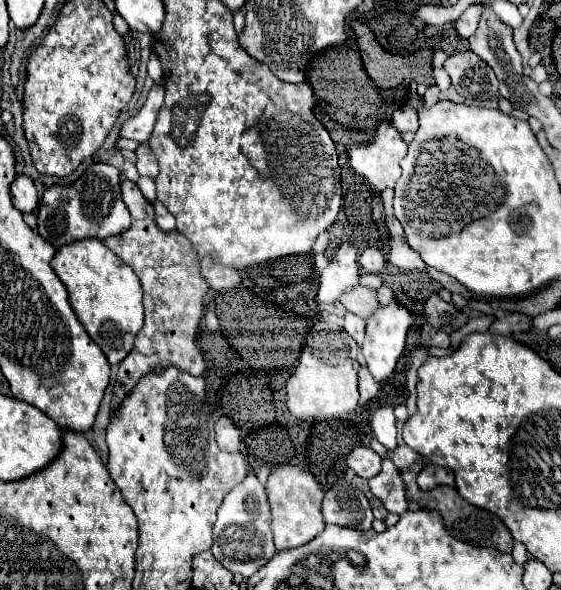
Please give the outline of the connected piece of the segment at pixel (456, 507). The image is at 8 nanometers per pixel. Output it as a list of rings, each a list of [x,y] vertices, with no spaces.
[[[421,461],[415,463],[409,471],[403,471],[403,481],[405,481],[405,487],[407,487],[407,499],[409,501],[417,501],[423,509],[437,509],[443,519],[445,519],[445,525],[449,529],[449,533],[461,541],[467,541],[471,545],[479,545],[479,547],[493,547],[501,553],[511,553],[513,549],[513,537],[511,533],[507,531],[507,527],[503,525],[503,521],[499,521],[497,515],[485,511],[485,509],[479,509],[475,505],[469,505],[465,499],[459,497],[457,489],[455,487],[447,487],[447,485],[439,485],[435,487],[433,491],[421,491],[415,483],[415,477],[417,473],[421,471]]]

